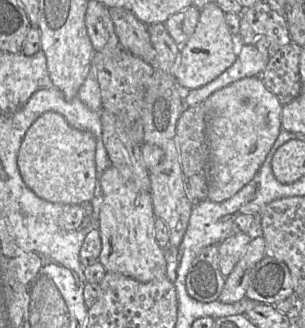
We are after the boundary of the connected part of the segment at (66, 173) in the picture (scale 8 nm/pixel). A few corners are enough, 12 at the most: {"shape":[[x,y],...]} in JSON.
{"shape":[[49,111],[17,163],[39,198],[64,206],[98,192],[92,133]]}

